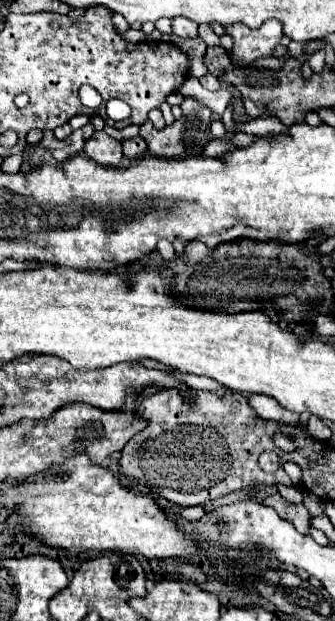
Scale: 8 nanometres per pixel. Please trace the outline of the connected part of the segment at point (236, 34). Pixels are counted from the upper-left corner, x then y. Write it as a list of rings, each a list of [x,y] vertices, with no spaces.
[[[269,21],[263,23],[259,29],[249,29],[243,23],[233,23],[225,25],[225,33],[233,39],[233,49],[231,49],[231,63],[233,67],[243,67],[255,63],[261,57],[271,57],[273,49],[281,43],[281,23],[279,21]]]

